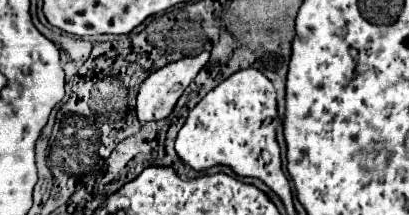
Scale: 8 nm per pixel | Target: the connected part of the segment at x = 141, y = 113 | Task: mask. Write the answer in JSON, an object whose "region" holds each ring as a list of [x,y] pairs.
{"region":[[[203,51],[195,57],[183,57],[175,63],[169,63],[153,71],[139,87],[137,107],[135,107],[139,123],[145,125],[149,121],[165,119],[173,111],[185,87],[203,69],[207,59],[209,59],[209,53]]]}

